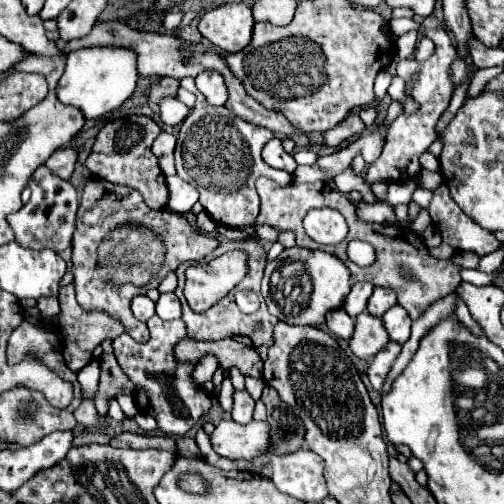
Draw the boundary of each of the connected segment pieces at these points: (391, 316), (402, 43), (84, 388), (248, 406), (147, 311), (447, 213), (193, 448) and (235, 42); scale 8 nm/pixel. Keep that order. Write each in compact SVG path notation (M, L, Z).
M401 305L391 307L383 315L383 325L385 325L391 341L405 343L411 335L411 317L409 317L409 313L405 313L405 309Z
M407 31L407 33L399 35L399 39L397 39L397 55L401 59L409 59L413 55L413 51L415 51L417 41L419 41L417 31Z
M92 360L77 374L83 400L94 399L99 385L99 362Z
M247 389L235 391L235 395L233 395L233 411L231 411L233 421L249 423L253 419L253 407L255 407L255 401L249 395Z
M137 295L131 301L131 311L139 321L147 321L155 315L155 303L147 295Z
M441 185L433 191L433 201L429 205L429 215L433 225L443 237L443 243L453 249L471 249L477 255L493 253L501 247L501 243L483 227L473 223L451 199L447 185Z
M179 439L177 441L177 453L183 457L201 457L195 439Z
M225 3L207 11L199 21L199 33L229 53L237 53L249 45L251 29L251 7L245 3Z

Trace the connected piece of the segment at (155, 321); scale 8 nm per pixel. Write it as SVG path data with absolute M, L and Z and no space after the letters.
M155 315L147 321L147 327L151 331L151 339L147 343L137 343L127 333L119 335L113 341L115 357L123 373L135 385L135 401L139 411L145 409L149 415L153 415L165 435L185 435L205 413L211 411L211 395L205 393L203 387L193 379L191 373L195 371L195 363L179 361L175 357L175 345L187 337L185 323L181 319L163 321Z

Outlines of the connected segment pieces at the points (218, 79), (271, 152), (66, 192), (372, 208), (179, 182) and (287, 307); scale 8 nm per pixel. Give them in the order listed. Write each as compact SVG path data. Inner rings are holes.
M207 69L195 77L197 89L205 95L209 105L225 105L227 101L227 85L221 73Z
M271 139L271 141L263 147L263 159L265 159L265 163L269 163L271 167L283 169L283 171L287 171L287 173L293 173L293 169L297 167L297 163L293 161L293 157L283 151L281 139Z
M43 165L33 173L29 187L31 201L23 205L17 213L9 215L9 225L15 231L17 243L29 249L53 249L59 253L71 245L71 237L75 231L75 213L79 209L77 191L69 181L53 177L49 169L43 169Z
M359 203L357 205L357 215L363 221L373 221L373 223L395 223L395 207L389 203L375 203L375 205L367 205L367 203Z
M173 175L167 177L167 187L169 187L169 201L167 207L179 215L185 215L191 211L191 207L197 203L199 193L195 187L185 183L181 177Z
M299 247L285 249L275 261L267 263L263 283L261 283L261 295L269 307L269 313L275 315L279 321L289 325L321 327L327 315L329 331L341 339L351 339L353 327L355 327L355 319L349 317L345 309L339 309L343 307L343 301L349 295L349 289L351 289L351 277L343 261L339 261L337 257L325 251L309 251Z

